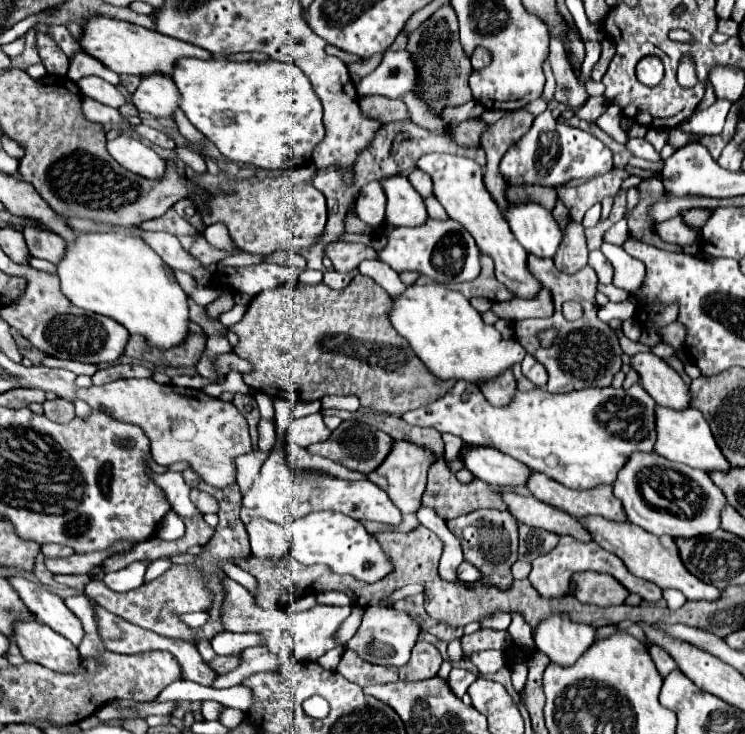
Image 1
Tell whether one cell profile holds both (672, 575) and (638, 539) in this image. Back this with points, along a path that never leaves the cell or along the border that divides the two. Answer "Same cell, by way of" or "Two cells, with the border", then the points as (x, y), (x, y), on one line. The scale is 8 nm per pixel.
Same cell, by way of (654, 558)

